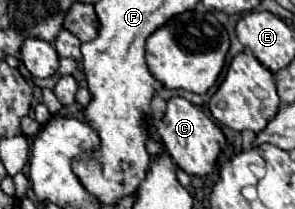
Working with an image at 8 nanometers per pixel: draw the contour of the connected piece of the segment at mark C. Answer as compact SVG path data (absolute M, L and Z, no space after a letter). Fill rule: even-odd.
M174 96L166 104L164 118L158 122L158 134L170 152L172 160L190 176L206 176L214 170L222 144L226 142L220 126L208 118L196 104L188 102L186 98Z

